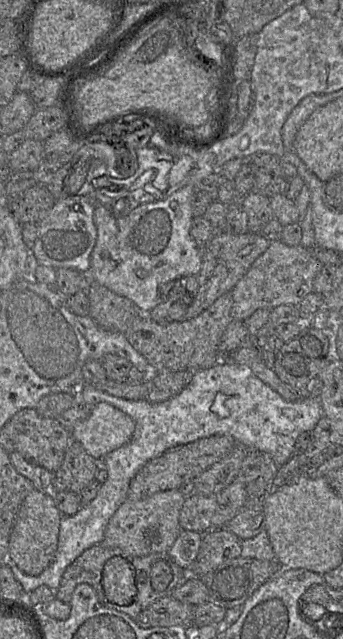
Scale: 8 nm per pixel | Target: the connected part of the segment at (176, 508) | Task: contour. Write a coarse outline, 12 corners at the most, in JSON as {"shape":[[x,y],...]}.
{"shape":[[178,489],[126,500],[100,544],[168,552],[182,530]]}

